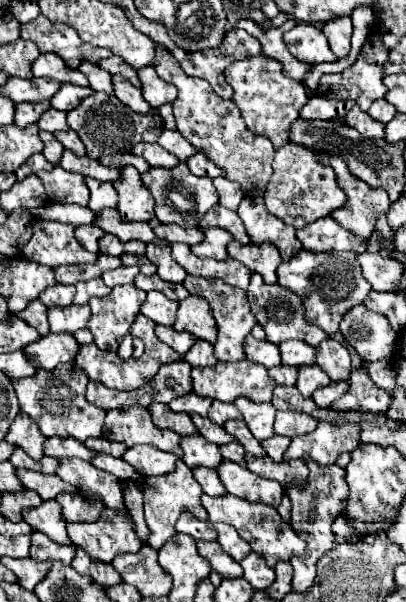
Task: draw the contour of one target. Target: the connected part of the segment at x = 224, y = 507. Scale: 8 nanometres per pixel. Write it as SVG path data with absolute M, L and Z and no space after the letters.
M202 494L202 506L208 512L208 522L212 522L212 524L224 522L224 524L234 526L238 530L238 534L250 544L250 548L254 552L258 552L260 556L264 556L270 566L276 566L278 562L288 562L294 554L300 554L306 548L304 540L300 536L296 536L296 532L292 532L290 524L286 524L280 518L280 514L276 512L276 508L272 508L272 506L252 504L248 500L240 500L238 496L230 496L230 494L224 494L218 498Z

